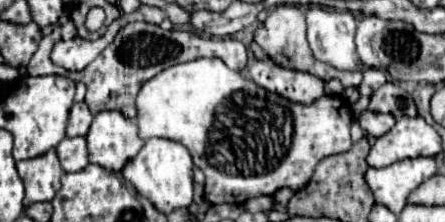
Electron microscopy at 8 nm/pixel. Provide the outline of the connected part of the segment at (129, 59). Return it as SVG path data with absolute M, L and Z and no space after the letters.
M129 23L125 27L121 27L121 31L115 35L113 43L109 43L101 55L89 63L83 71L71 73L63 67L53 65L50 53L53 45L60 41L55 33L45 35L39 42L37 53L31 57L29 65L27 65L27 73L29 75L65 75L73 81L83 81L87 85L87 105L91 109L91 113L99 113L105 109L117 109L121 111L125 117L133 119L135 117L135 97L141 89L141 85L145 81L149 81L151 77L155 77L157 73L161 73L163 69L177 65L177 63L185 63L185 61L193 61L199 57L219 57L223 59L223 63L235 71L241 71L247 61L245 61L245 45L237 39L231 37L223 37L223 39L203 39L191 31L181 31L181 29L171 29L171 31L163 31L159 25L151 25L151 23Z

